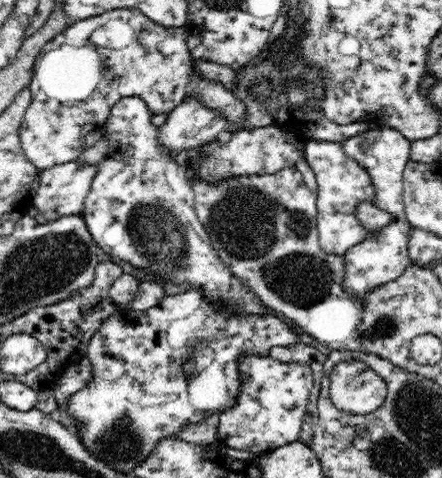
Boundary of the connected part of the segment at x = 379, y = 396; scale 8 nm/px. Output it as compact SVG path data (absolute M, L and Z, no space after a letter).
M356 360L342 361L330 374L329 394L338 409L364 415L385 402L387 385L366 364Z

